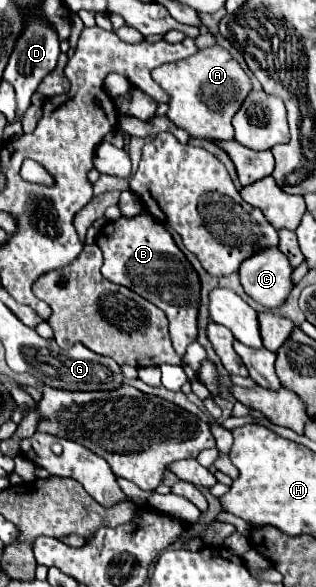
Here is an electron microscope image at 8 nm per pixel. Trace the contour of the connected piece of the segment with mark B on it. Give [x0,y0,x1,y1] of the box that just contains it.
[97,215,201,357]

